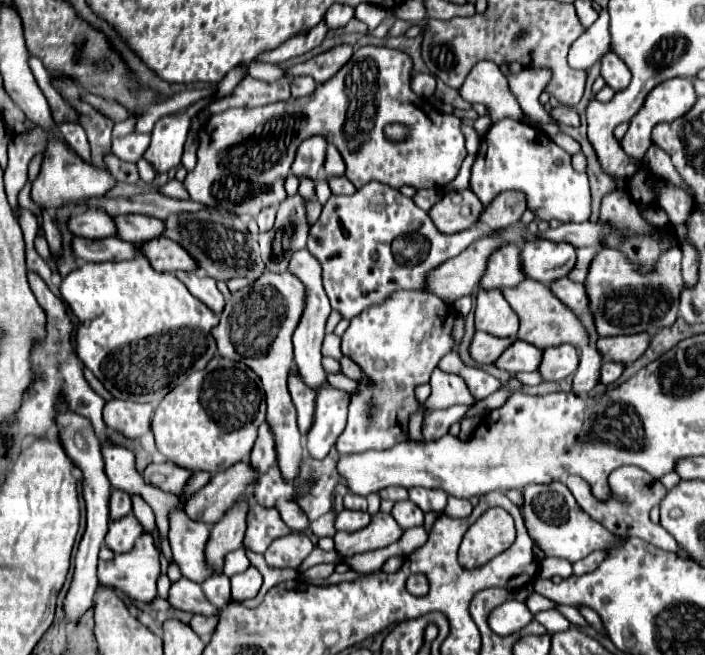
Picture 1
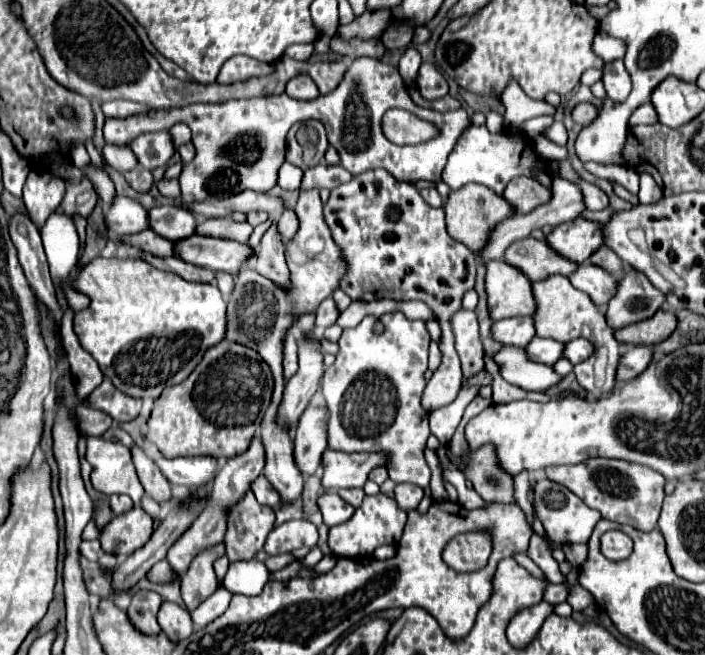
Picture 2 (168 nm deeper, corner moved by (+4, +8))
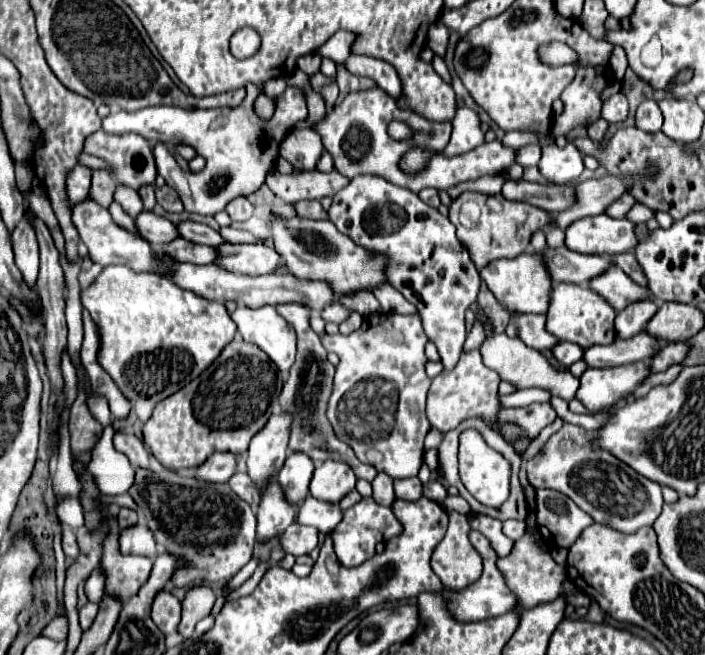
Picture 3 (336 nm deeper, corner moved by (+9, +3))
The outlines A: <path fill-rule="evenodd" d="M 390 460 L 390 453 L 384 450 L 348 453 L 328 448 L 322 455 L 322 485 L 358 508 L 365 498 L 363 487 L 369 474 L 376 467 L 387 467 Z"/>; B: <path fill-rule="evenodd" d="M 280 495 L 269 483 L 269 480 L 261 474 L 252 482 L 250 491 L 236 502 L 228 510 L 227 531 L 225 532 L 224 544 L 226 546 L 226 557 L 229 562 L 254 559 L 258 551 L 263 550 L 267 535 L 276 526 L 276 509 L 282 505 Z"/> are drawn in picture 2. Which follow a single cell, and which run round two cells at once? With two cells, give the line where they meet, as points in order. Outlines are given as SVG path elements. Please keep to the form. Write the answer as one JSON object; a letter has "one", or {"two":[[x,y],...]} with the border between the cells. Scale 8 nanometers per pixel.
{"A":{"two":[[362,488],[342,487],[335,491]]},"B":{"two":[[250,489],[260,504],[267,504],[275,510]]}}

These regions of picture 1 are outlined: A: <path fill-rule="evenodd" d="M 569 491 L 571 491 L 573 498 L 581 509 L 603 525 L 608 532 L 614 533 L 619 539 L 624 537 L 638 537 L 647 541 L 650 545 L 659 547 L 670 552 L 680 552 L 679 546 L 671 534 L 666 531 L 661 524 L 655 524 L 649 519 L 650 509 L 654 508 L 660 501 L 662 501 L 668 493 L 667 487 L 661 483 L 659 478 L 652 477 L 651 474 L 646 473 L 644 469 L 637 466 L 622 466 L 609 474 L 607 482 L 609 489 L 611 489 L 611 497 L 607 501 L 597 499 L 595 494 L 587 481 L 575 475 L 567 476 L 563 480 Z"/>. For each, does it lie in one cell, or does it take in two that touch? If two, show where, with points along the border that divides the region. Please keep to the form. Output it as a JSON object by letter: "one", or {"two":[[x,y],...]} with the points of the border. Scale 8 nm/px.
{"A":"one"}

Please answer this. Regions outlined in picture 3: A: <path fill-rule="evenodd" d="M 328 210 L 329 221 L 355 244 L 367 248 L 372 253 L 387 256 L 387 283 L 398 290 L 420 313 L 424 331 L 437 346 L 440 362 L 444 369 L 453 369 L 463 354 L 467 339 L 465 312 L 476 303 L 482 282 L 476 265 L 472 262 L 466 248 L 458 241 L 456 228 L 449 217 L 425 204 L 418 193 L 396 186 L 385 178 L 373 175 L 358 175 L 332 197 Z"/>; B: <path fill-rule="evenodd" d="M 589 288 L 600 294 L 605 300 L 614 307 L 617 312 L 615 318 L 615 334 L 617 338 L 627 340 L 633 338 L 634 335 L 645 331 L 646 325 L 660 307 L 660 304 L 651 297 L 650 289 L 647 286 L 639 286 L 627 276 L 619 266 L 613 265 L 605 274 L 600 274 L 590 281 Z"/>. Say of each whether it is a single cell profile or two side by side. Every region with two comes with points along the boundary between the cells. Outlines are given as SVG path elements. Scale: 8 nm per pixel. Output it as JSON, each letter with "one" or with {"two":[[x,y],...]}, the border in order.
{"A":"one","B":{"two":[[651,298],[633,301],[617,312]]}}

